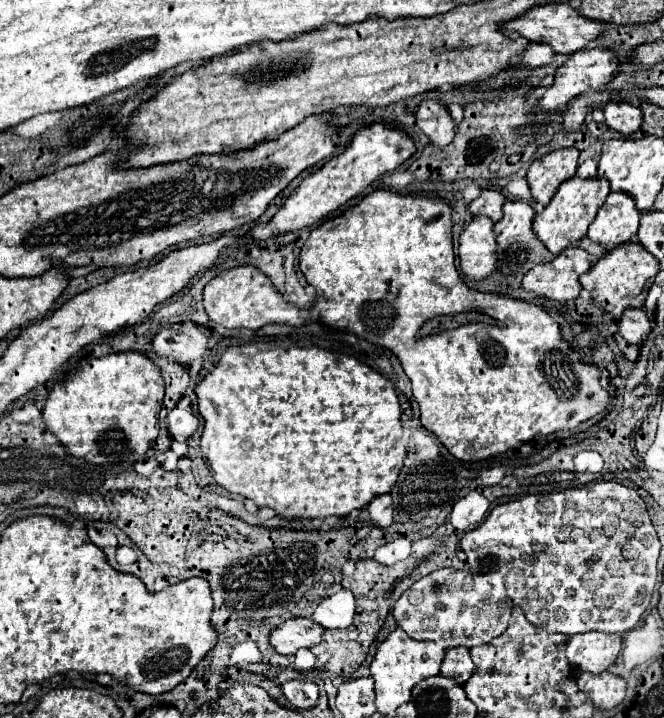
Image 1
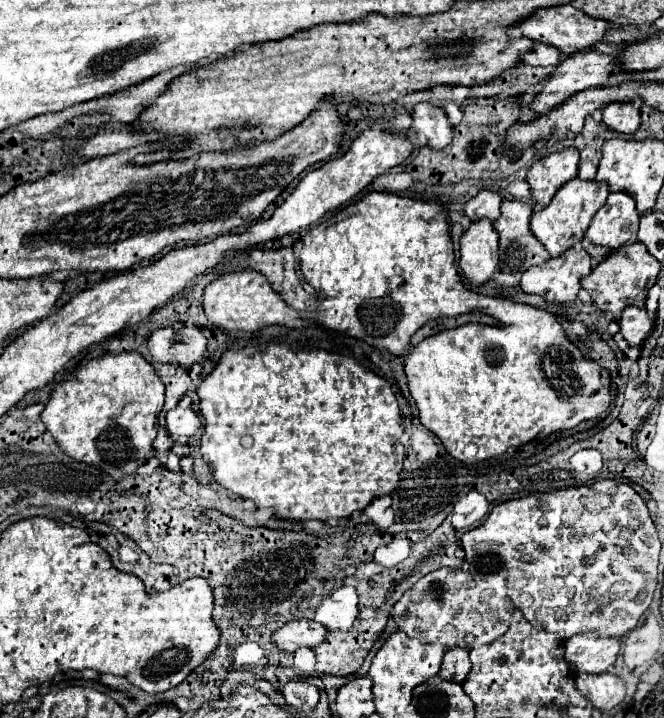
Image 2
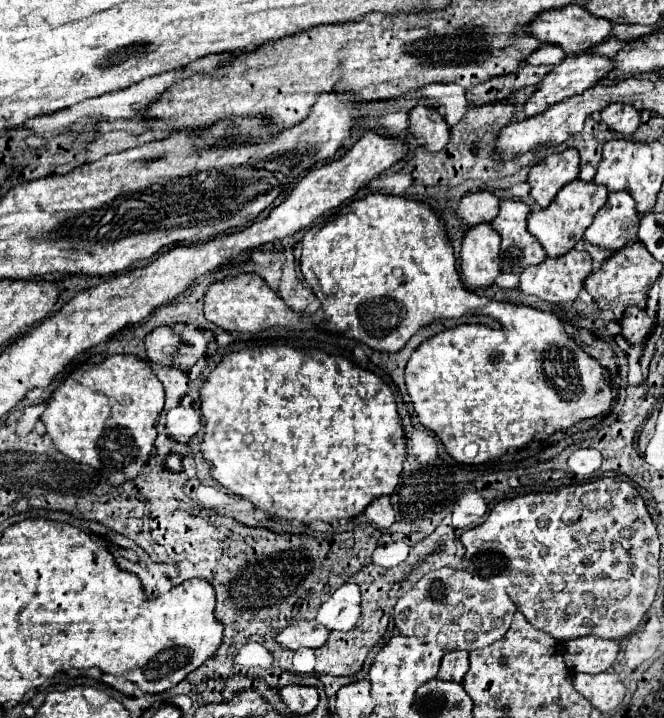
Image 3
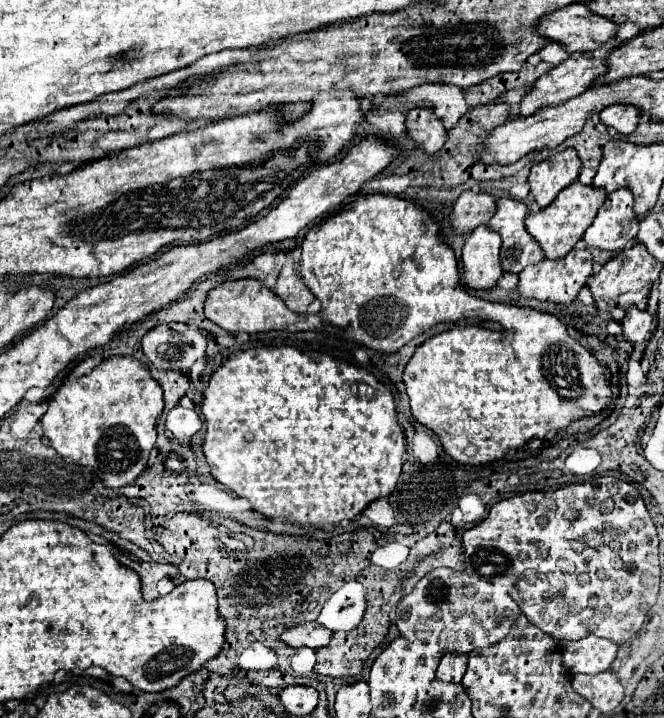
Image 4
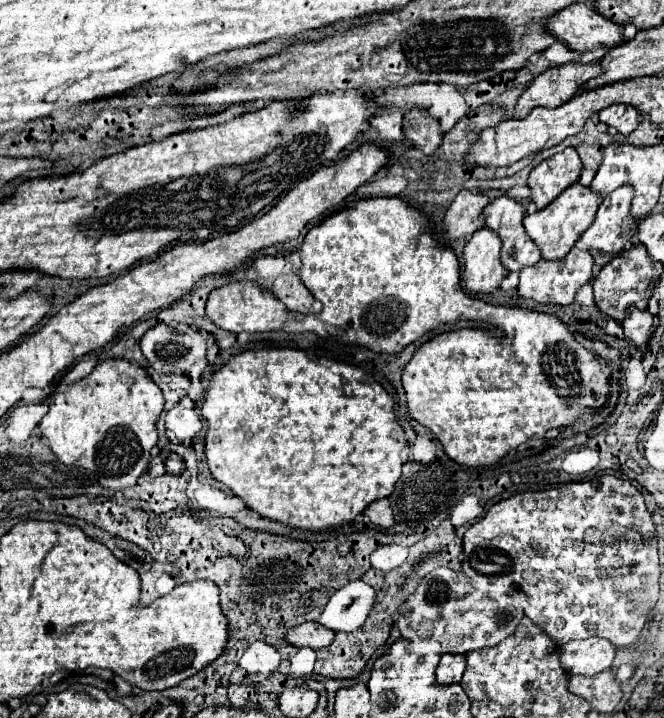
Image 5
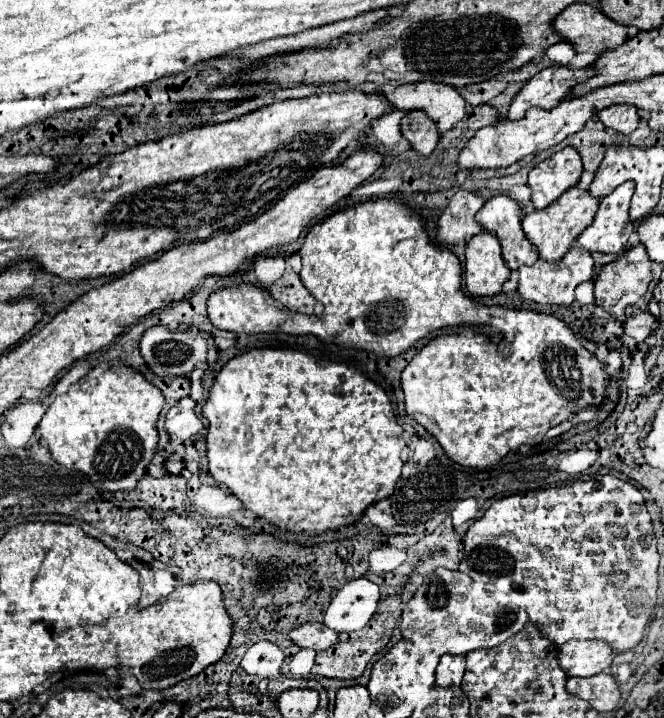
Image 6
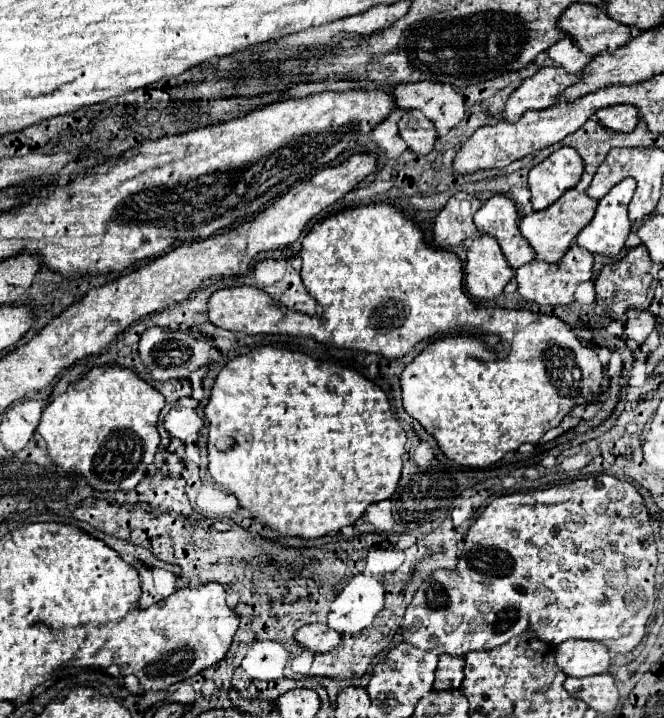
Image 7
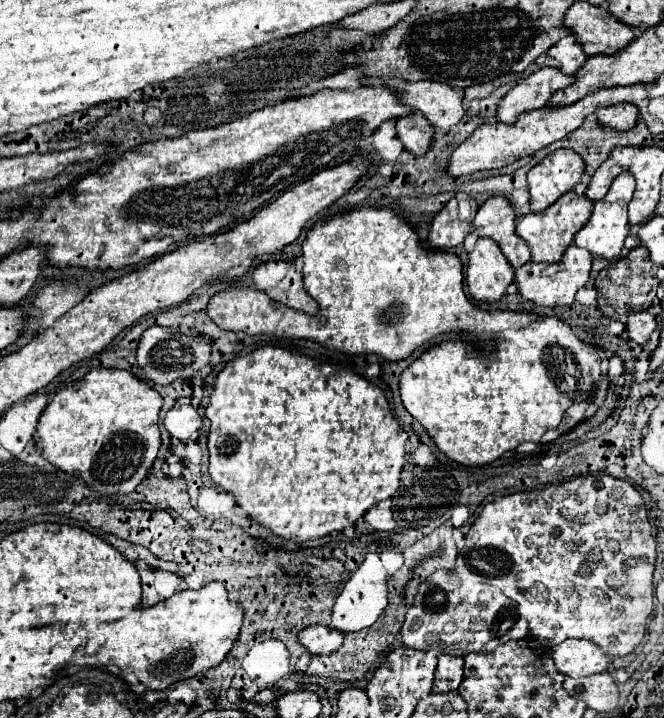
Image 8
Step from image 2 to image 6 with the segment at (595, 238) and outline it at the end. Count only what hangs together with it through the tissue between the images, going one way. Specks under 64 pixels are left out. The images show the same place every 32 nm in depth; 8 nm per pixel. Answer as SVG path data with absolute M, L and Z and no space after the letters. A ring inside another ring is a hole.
M626 180L600 200L594 222L578 236L578 244L590 252L620 254L634 224L628 218L628 204L634 192L634 182Z

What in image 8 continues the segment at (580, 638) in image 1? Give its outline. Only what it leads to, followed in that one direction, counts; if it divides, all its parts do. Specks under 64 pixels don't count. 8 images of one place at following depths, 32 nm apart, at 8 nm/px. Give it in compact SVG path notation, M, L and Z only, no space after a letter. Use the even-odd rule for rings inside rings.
M564 640L556 644L552 648L552 658L556 670L572 678L600 674L608 668L608 656L588 640Z

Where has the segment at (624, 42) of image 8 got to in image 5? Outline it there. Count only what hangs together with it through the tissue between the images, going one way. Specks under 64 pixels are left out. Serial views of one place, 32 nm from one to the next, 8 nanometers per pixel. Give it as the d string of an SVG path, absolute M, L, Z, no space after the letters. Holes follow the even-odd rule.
M572 4L554 14L548 30L576 52L614 48L622 42L624 28L602 16L592 4Z

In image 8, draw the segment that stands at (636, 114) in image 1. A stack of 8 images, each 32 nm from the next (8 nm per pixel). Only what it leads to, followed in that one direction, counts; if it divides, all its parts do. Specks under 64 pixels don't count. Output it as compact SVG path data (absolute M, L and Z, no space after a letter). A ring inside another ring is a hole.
M606 106L596 108L596 118L600 124L612 128L612 130L630 130L638 120L638 108L636 106Z

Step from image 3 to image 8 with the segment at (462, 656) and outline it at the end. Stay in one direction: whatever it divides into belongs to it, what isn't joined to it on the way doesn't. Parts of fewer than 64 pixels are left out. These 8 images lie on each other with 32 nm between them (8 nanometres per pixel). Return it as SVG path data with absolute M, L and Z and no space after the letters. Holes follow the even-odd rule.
M442 654L442 656L438 658L432 692L434 692L434 694L456 692L458 686L460 686L460 682L462 682L462 666L464 666L464 660L462 660L460 656Z

